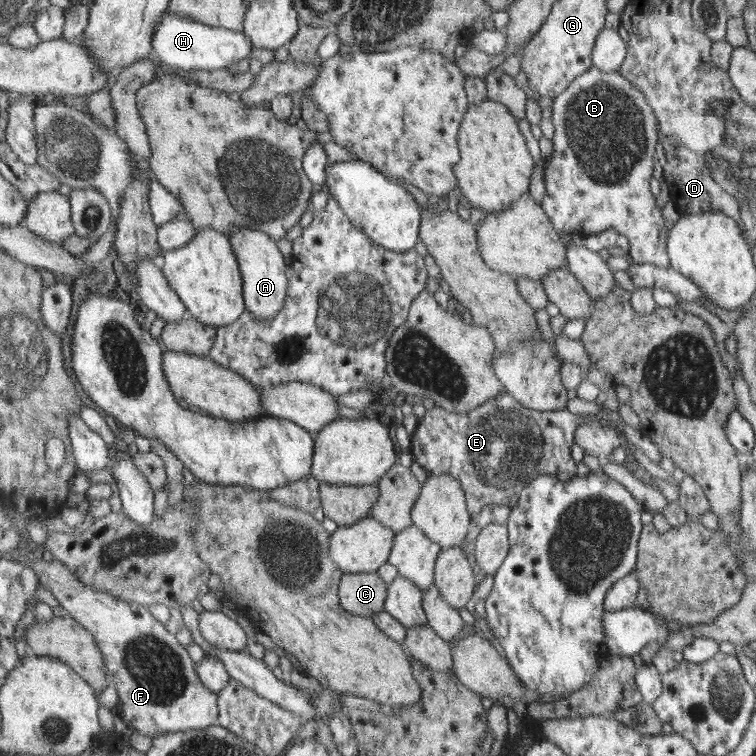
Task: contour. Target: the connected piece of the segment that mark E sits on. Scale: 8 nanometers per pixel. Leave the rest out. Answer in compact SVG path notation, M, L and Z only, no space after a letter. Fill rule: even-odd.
M503 392L499 396L493 398L486 405L482 405L480 408L473 410L472 412L465 412L465 414L457 414L457 412L447 411L445 408L436 405L431 410L425 412L424 417L420 420L419 426L414 434L411 436L411 453L414 460L427 471L428 474L433 476L438 475L451 475L462 484L466 492L466 498L468 499L468 509L473 516L477 516L481 510L487 505L509 505L511 508L516 507L520 501L521 493L527 488L530 482L536 480L537 477L544 475L556 475L559 472L568 472L571 477L575 477L577 470L575 469L575 460L571 456L571 446L576 443L577 429L583 424L583 416L579 414L573 414L569 410L561 409L557 411L545 411L531 410L531 408L523 406L519 400L517 400L509 392Z

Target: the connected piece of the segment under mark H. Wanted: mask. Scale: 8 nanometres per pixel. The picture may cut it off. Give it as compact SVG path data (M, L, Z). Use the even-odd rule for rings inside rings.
M170 11L165 12L161 24L157 26L152 45L153 52L162 63L185 71L220 69L228 71L233 62L249 58L255 47L244 31L209 26Z

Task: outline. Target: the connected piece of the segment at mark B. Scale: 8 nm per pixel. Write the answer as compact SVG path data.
M591 67L587 72L578 76L561 95L556 96L553 104L552 117L555 127L554 138L551 140L554 150L545 158L544 164L544 183L545 193L541 201L542 207L552 220L552 224L556 227L559 234L576 234L579 232L584 235L602 234L605 230L616 231L624 235L630 241L630 260L638 264L654 264L661 267L668 266L668 254L665 254L665 218L663 212L657 206L657 201L653 192L651 192L651 178L653 178L653 168L657 164L657 145L660 138L660 123L653 108L649 105L647 98L643 95L633 82L629 82L628 78L622 75L620 71L603 72L599 68Z

